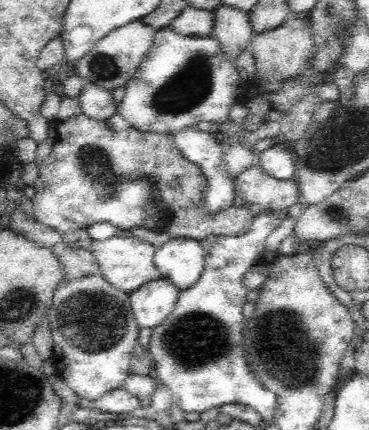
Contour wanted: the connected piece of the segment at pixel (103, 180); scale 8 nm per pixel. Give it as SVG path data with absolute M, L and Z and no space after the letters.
M61 95L61 103L59 108L58 117L53 121L54 131L56 137L54 144L52 145L49 155L39 163L39 177L33 183L35 187L35 194L32 199L32 207L34 211L34 217L38 222L41 222L47 227L52 227L61 233L69 231L69 229L75 229L79 227L89 227L96 223L108 223L117 227L117 229L129 229L133 233L135 239L143 239L147 243L151 243L156 248L163 245L169 239L191 238L194 240L202 240L207 236L226 236L227 234L239 234L247 233L247 229L251 227L251 223L254 219L254 215L249 210L249 207L236 207L231 206L227 209L221 210L215 214L206 214L205 211L205 192L208 184L206 183L206 177L203 175L201 168L192 161L189 161L178 149L175 147L172 134L162 134L157 132L144 132L133 127L129 129L123 129L123 131L114 130L107 125L106 121L97 121L95 119L87 117L80 110L78 98L67 98L65 95Z

